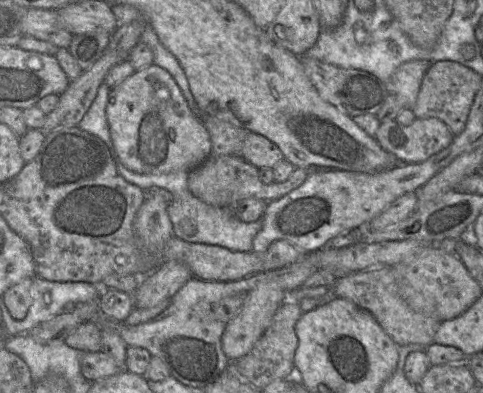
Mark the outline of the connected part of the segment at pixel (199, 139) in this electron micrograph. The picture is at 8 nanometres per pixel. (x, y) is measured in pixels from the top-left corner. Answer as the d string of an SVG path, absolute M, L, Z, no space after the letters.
M155 64L135 71L110 89L106 117L117 157L130 171L190 171L211 155L211 138L203 120L191 111L173 77Z

